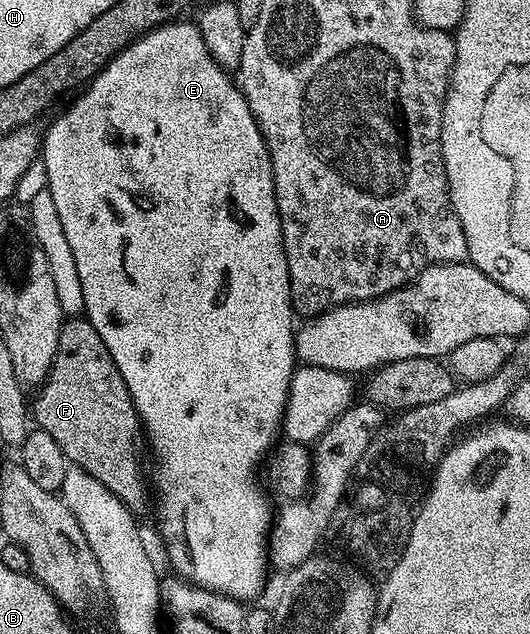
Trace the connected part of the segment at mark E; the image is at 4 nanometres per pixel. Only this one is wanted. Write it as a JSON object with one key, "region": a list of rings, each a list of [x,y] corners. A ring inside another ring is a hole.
{"region":[[[173,20],[173,21],[171,21],[171,22],[167,22],[167,23],[165,23],[165,25],[164,25],[164,26],[159,26],[159,27],[157,27],[157,29],[156,29],[156,30],[151,30],[151,31],[149,31],[149,33],[148,33],[148,34],[142,34],[142,35],[140,35],[140,37],[138,37],[138,38],[135,38],[135,40],[134,40],[134,41],[132,41],[132,42],[131,42],[131,43],[129,43],[129,45],[128,45],[128,46],[127,46],[127,47],[125,47],[125,49],[124,49],[124,50],[122,50],[122,51],[120,51],[120,52],[118,52],[118,53],[117,53],[117,54],[115,54],[115,55],[114,55],[114,56],[113,56],[113,57],[112,57],[112,58],[111,58],[111,60],[110,60],[110,61],[109,61],[109,62],[107,62],[107,64],[105,64],[105,65],[104,65],[104,67],[103,67],[103,68],[102,68],[102,69],[100,69],[100,70],[99,70],[99,72],[98,72],[98,73],[97,73],[97,74],[96,74],[96,75],[95,75],[95,76],[93,76],[93,78],[92,78],[92,81],[91,81],[91,82],[89,82],[89,83],[87,83],[87,86],[86,86],[86,88],[84,88],[84,89],[81,89],[81,90],[80,90],[80,91],[79,91],[79,93],[77,93],[77,94],[76,94],[76,95],[75,95],[75,97],[76,97],[76,96],[77,96],[77,98],[76,98],[76,99],[74,99],[74,100],[73,100],[73,102],[72,102],[72,103],[70,103],[70,104],[69,104],[69,106],[68,106],[68,107],[66,107],[66,108],[65,108],[65,110],[64,110],[64,111],[62,111],[62,112],[61,112],[61,114],[60,114],[60,115],[58,115],[58,116],[57,116],[57,118],[56,118],[56,119],[54,119],[54,120],[53,120],[53,122],[52,122],[52,123],[50,123],[50,124],[49,124],[49,126],[48,126],[48,130],[47,130],[47,126],[46,126],[46,129],[45,129],[45,130],[44,130],[44,131],[43,131],[43,134],[42,134],[42,166],[43,166],[43,162],[44,162],[44,174],[45,174],[45,176],[46,176],[46,177],[48,177],[48,182],[46,182],[46,188],[47,188],[47,190],[48,190],[48,191],[49,191],[49,192],[50,192],[50,196],[54,196],[54,204],[55,204],[55,206],[56,206],[56,208],[57,208],[57,211],[58,211],[58,217],[59,217],[59,218],[61,218],[61,219],[62,219],[62,228],[63,228],[63,229],[64,229],[64,230],[65,230],[65,231],[66,231],[66,241],[67,241],[67,242],[69,242],[69,243],[70,243],[70,252],[74,252],[74,268],[78,268],[78,280],[82,280],[82,300],[83,300],[83,301],[84,301],[84,314],[85,314],[85,315],[86,315],[86,317],[87,317],[87,320],[88,320],[88,323],[90,323],[90,324],[91,324],[91,326],[92,326],[92,327],[93,327],[93,328],[94,328],[94,332],[98,332],[98,336],[102,336],[102,344],[106,344],[106,352],[110,352],[110,356],[111,356],[111,357],[112,357],[112,359],[113,359],[113,360],[114,360],[114,364],[115,364],[115,365],[116,365],[116,367],[117,367],[117,368],[118,368],[118,372],[122,372],[122,380],[124,380],[124,381],[125,381],[125,382],[126,382],[126,388],[127,388],[127,389],[128,389],[128,391],[129,391],[129,392],[130,392],[130,400],[134,400],[134,408],[135,408],[135,409],[136,409],[136,411],[137,411],[137,412],[138,412],[138,416],[139,416],[139,417],[140,417],[140,425],[141,425],[141,427],[142,427],[142,430],[143,430],[143,433],[144,433],[144,434],[145,434],[145,435],[146,435],[146,442],[147,442],[147,445],[148,445],[148,446],[149,446],[149,447],[150,447],[150,450],[151,450],[151,446],[152,446],[152,458],[153,458],[153,460],[154,460],[154,461],[156,461],[156,467],[154,467],[154,468],[153,468],[153,470],[152,470],[152,467],[151,467],[151,470],[150,470],[150,478],[151,478],[151,481],[152,481],[152,482],[153,482],[153,483],[154,483],[154,490],[155,490],[155,493],[156,493],[156,490],[157,490],[157,492],[158,492],[158,493],[160,493],[160,538],[161,538],[161,540],[162,540],[162,541],[164,541],[164,542],[165,542],[165,546],[164,546],[164,550],[165,550],[165,552],[166,552],[166,553],[168,553],[168,562],[169,562],[169,564],[170,564],[170,565],[172,565],[172,566],[173,566],[173,568],[174,568],[174,569],[176,569],[176,570],[177,570],[177,571],[176,571],[176,570],[173,570],[173,571],[175,571],[175,573],[176,573],[176,574],[177,574],[177,575],[179,575],[179,577],[180,577],[180,578],[181,578],[181,579],[183,579],[183,581],[185,581],[185,582],[191,582],[191,583],[192,583],[192,585],[193,585],[193,586],[201,586],[201,587],[202,587],[202,589],[203,589],[203,590],[212,590],[212,591],[213,591],[213,592],[214,592],[214,593],[215,593],[215,594],[225,594],[225,595],[226,595],[226,596],[227,596],[227,597],[228,597],[228,598],[235,598],[235,599],[237,599],[237,600],[245,600],[245,599],[244,599],[244,598],[256,598],[256,597],[258,597],[258,596],[259,596],[259,594],[260,594],[260,589],[262,589],[262,588],[263,588],[263,586],[264,586],[264,573],[266,573],[266,572],[267,572],[267,570],[270,570],[270,555],[269,555],[269,552],[268,552],[268,539],[269,539],[269,537],[270,537],[270,531],[271,531],[271,529],[272,529],[272,524],[273,524],[273,521],[274,521],[274,506],[273,506],[273,510],[272,510],[272,506],[271,506],[271,504],[270,504],[270,503],[268,503],[268,498],[267,498],[267,496],[266,496],[266,495],[264,495],[264,494],[263,494],[263,492],[262,492],[262,491],[260,491],[260,490],[259,490],[259,488],[258,488],[258,487],[256,487],[256,482],[255,482],[255,480],[254,480],[254,478],[255,478],[255,476],[256,476],[256,469],[258,469],[258,468],[259,468],[259,466],[260,466],[260,469],[261,469],[261,466],[262,466],[262,463],[263,463],[263,462],[264,462],[264,461],[265,461],[265,459],[267,459],[267,458],[268,458],[268,457],[269,457],[269,454],[270,454],[270,451],[271,451],[271,450],[272,450],[272,449],[273,449],[273,446],[274,446],[274,443],[275,443],[275,442],[276,442],[276,441],[277,441],[277,438],[278,438],[278,435],[279,435],[279,434],[280,434],[280,433],[281,433],[281,430],[282,430],[282,423],[283,423],[283,420],[284,420],[284,409],[285,409],[285,408],[286,408],[286,400],[287,400],[287,399],[288,399],[288,389],[289,389],[289,388],[290,388],[290,380],[291,380],[291,379],[292,379],[292,372],[293,372],[293,370],[295,370],[295,369],[296,369],[296,367],[297,367],[297,365],[298,365],[298,359],[297,359],[297,357],[296,357],[296,330],[295,330],[295,329],[294,329],[294,325],[293,325],[293,326],[292,326],[292,318],[293,318],[293,319],[294,319],[294,311],[293,311],[293,309],[292,309],[292,293],[291,293],[291,292],[290,292],[290,276],[289,276],[289,275],[288,275],[288,265],[287,265],[287,264],[286,264],[286,252],[285,252],[285,251],[284,251],[284,241],[283,241],[283,240],[282,240],[282,224],[281,224],[281,223],[280,223],[280,217],[279,217],[279,216],[278,216],[278,204],[277,204],[277,203],[276,203],[276,193],[275,193],[275,192],[274,192],[274,176],[273,176],[273,175],[272,175],[272,161],[271,161],[271,160],[270,160],[270,152],[269,152],[269,151],[268,151],[268,149],[267,149],[267,148],[266,148],[266,140],[265,140],[265,139],[264,139],[264,137],[263,137],[263,136],[262,136],[262,132],[261,132],[261,131],[260,131],[260,129],[259,129],[259,128],[258,128],[258,124],[257,124],[257,123],[256,123],[256,121],[255,121],[255,120],[254,120],[254,116],[253,116],[253,115],[252,115],[252,113],[251,113],[251,112],[250,112],[250,104],[246,104],[246,100],[245,100],[245,99],[244,99],[244,94],[243,94],[243,93],[242,93],[242,92],[241,92],[241,91],[240,91],[240,87],[239,87],[239,85],[237,85],[237,83],[236,83],[236,82],[235,82],[235,81],[234,81],[234,78],[233,78],[233,75],[232,75],[232,74],[231,74],[231,73],[229,73],[229,71],[226,71],[226,70],[224,70],[224,69],[222,69],[222,67],[220,67],[220,65],[218,65],[218,64],[217,64],[217,63],[216,63],[216,62],[215,62],[215,60],[213,60],[213,59],[212,59],[212,54],[211,54],[211,52],[210,52],[210,51],[208,51],[208,49],[207,49],[207,48],[206,48],[206,44],[204,44],[204,43],[203,43],[203,42],[202,42],[202,36],[201,36],[201,35],[200,35],[200,28],[199,28],[199,25],[197,25],[197,23],[196,23],[196,22],[195,22],[195,21],[192,21],[192,22],[180,22],[180,21],[184,21],[184,20]]]}

